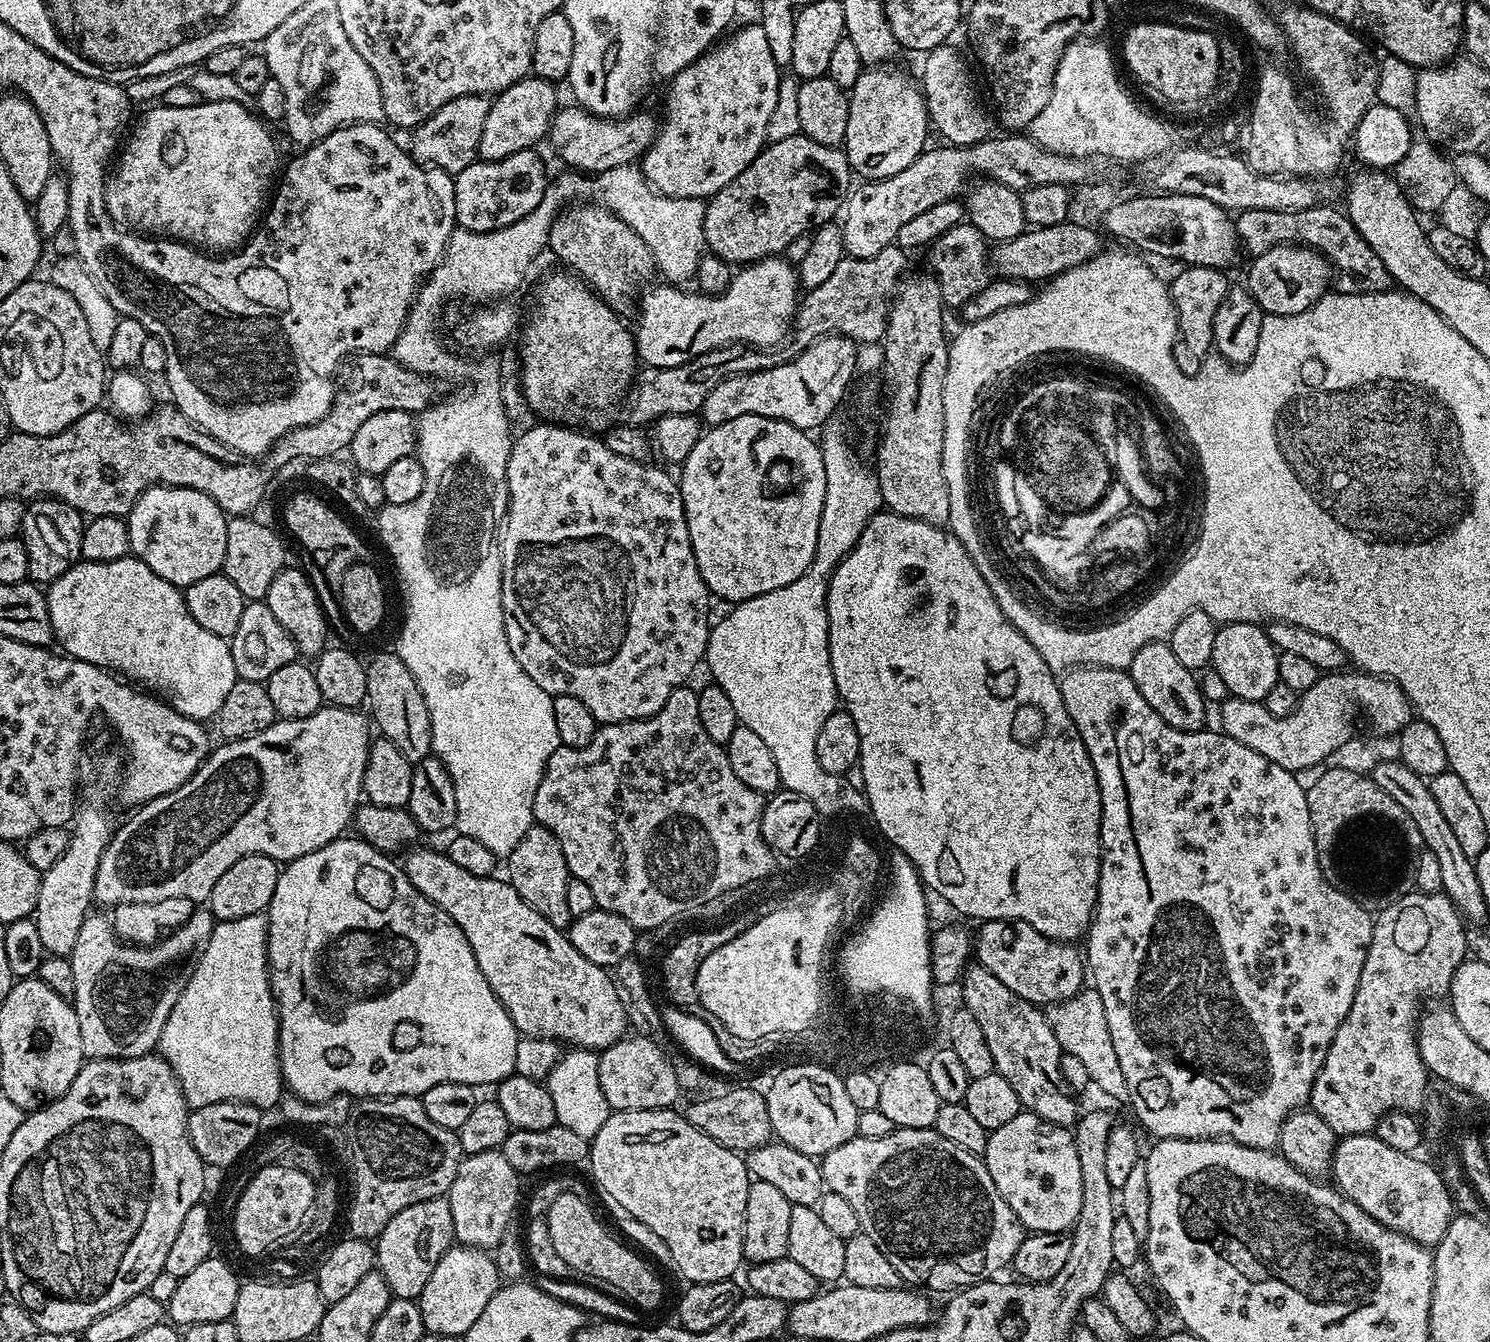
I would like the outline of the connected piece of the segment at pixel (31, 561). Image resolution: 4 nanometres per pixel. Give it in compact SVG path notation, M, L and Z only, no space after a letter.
M37 498L25 507L22 539L28 555L28 574L33 581L54 581L80 560L85 523L85 517L77 508L61 500Z

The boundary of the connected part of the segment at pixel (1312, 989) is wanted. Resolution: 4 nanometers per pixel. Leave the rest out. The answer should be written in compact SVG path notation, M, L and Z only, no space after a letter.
M1077 666L1061 675L1058 683L1060 685L1060 693L1062 694L1062 702L1066 706L1066 710L1070 714L1073 722L1080 722L1080 702L1088 702L1090 712L1100 710L1100 704L1112 704L1112 710L1120 710L1120 720L1122 720L1122 708L1128 710L1128 730L1124 730L1128 734L1128 742L1120 740L1120 778L1122 778L1122 788L1124 788L1124 800L1126 800L1126 812L1132 824L1132 842L1136 846L1136 854L1138 854L1138 862L1140 862L1140 872L1142 878L1146 882L1146 892L1144 886L1136 886L1136 884L1122 884L1124 872L1122 870L1100 870L1098 874L1098 894L1096 895L1096 911L1092 914L1092 923L1089 924L1086 933L1086 941L1088 940L1088 952L1086 948L1086 964L1090 969L1090 980L1096 989L1096 993L1102 998L1102 1010L1106 1010L1106 1026L1114 1028L1114 986L1116 980L1120 980L1120 992L1124 994L1122 1002L1126 1006L1126 996L1132 1004L1132 994L1134 994L1134 984L1140 972L1142 964L1150 964L1150 972L1146 976L1146 984L1154 980L1154 1004L1150 1004L1150 1020L1156 1016L1156 1040L1158 1040L1158 1048L1152 1050L1150 1046L1144 1048L1144 1052L1128 1052L1130 1054L1130 1062L1134 1068L1130 1068L1128 1062L1128 1054L1122 1054L1122 1075L1126 1077L1126 1086L1128 1087L1128 1100L1132 1108L1136 1111L1136 1116L1140 1119L1139 1127L1145 1128L1148 1132L1153 1132L1153 1137L1162 1140L1233 1140L1242 1146L1250 1146L1251 1148L1267 1148L1275 1149L1280 1143L1280 1127L1285 1118L1293 1111L1300 1110L1305 1107L1312 1099L1312 1087L1314 1086L1314 1078L1318 1078L1318 1070L1322 1070L1322 1062L1326 1058L1326 1050L1330 1050L1330 1042L1334 1042L1334 1034L1338 1034L1338 1026L1342 1026L1342 1018L1346 1018L1346 1014L1350 1014L1350 1006L1354 1006L1354 994L1358 990L1358 982L1362 974L1362 966L1366 962L1366 954L1368 947L1372 941L1372 926L1374 923L1373 913L1367 912L1367 907L1364 904L1354 902L1354 898L1350 898L1342 890L1338 890L1330 881L1324 879L1320 863L1318 862L1318 854L1316 853L1316 843L1314 842L1314 834L1312 833L1312 823L1310 822L1310 810L1308 809L1308 793L1305 785L1300 785L1295 775L1287 772L1282 766L1278 766L1274 762L1270 762L1270 758L1262 758L1262 754L1258 754L1258 750L1250 750L1250 746L1242 746L1242 742L1238 742L1234 738L1225 736L1223 731L1215 730L1216 732L1208 732L1209 730L1201 730L1198 732L1183 732L1174 726L1170 726L1163 720L1159 714L1150 706L1150 702L1146 702L1146 698L1142 698L1142 694L1138 694L1138 690L1134 686L1132 677L1127 671L1119 668L1097 668L1095 666Z

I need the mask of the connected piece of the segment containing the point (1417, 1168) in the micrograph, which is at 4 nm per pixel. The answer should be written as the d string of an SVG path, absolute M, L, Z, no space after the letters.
M1363 1132L1357 1136L1346 1136L1336 1141L1336 1153L1332 1155L1331 1175L1336 1176L1334 1184L1346 1198L1350 1198L1366 1214L1370 1214L1378 1223L1401 1232L1406 1238L1425 1246L1439 1244L1442 1234L1446 1232L1446 1226L1452 1221L1454 1207L1451 1194L1443 1182L1441 1173L1431 1168L1424 1160L1419 1160L1419 1155L1393 1150L1386 1146L1375 1134Z

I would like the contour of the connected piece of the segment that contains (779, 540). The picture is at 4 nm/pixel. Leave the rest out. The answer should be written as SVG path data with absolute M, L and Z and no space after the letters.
M742 414L742 418L730 418L730 422L722 422L709 427L701 435L694 450L690 450L690 454L684 459L679 469L681 472L680 476L678 475L678 483L684 503L686 526L690 530L690 542L694 550L696 565L702 574L704 584L713 597L721 596L724 600L732 600L731 602L758 598L758 594L770 594L770 590L790 586L790 582L806 574L814 558L814 550L818 546L818 522L822 522L822 506L826 502L826 466L822 466L819 443L813 437L811 440L808 436L811 435L805 429L796 428L793 424L758 414Z

